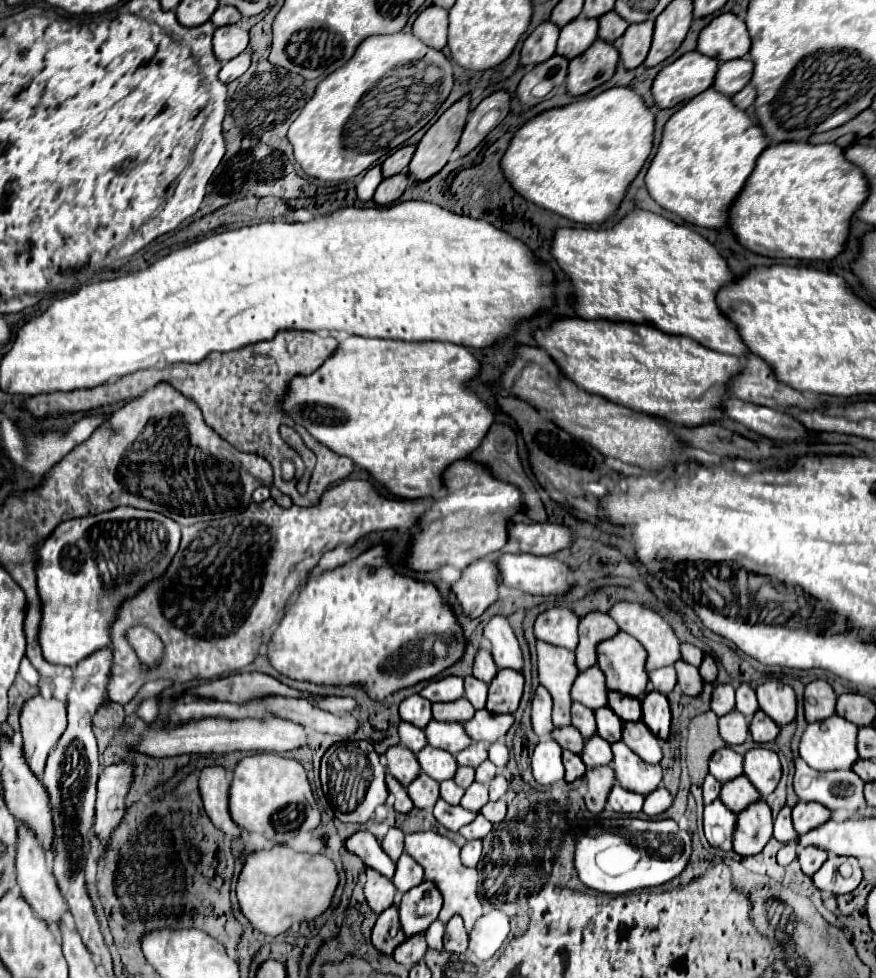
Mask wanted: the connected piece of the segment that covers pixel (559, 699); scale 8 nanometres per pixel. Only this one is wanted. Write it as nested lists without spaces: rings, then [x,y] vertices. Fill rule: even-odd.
[[[537,640],[539,658],[539,682],[553,696],[553,722],[563,728],[571,724],[571,686],[579,674],[575,664],[575,652],[567,648],[557,648]]]

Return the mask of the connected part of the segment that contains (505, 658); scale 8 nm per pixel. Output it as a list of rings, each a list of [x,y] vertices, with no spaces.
[[[491,618],[491,622],[485,626],[485,638],[493,646],[493,660],[497,668],[511,668],[523,672],[523,652],[507,618]]]

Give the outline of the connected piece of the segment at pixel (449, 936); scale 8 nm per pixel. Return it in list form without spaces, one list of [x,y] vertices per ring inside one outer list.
[[[461,916],[451,918],[447,922],[447,930],[445,930],[445,948],[455,954],[461,954],[467,950],[467,942],[469,942],[469,936],[467,936]]]

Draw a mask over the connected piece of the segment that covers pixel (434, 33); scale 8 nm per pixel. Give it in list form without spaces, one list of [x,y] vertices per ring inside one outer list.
[[[439,6],[425,8],[413,24],[413,34],[423,44],[435,50],[443,50],[447,46],[447,10]]]

